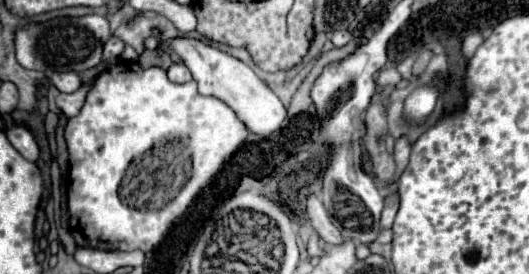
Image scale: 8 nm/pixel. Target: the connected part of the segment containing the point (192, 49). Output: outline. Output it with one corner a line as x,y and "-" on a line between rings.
187,36
171,38
171,40
167,40
167,46
191,70
195,82
199,84
199,92
203,96
215,96
215,98
223,100
227,106
231,106
235,110
235,114
239,116
239,120
245,122
251,132
267,136
273,130
277,130
281,126
281,122
285,120
287,112
285,112
285,106
281,104
281,100
277,98
277,94
263,80
259,80
255,76
255,72
239,58
211,46
207,40
187,38

